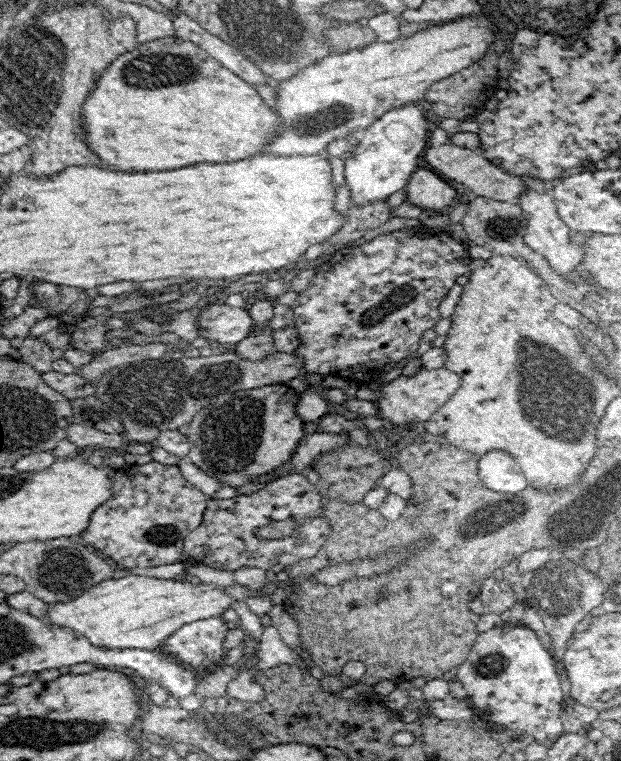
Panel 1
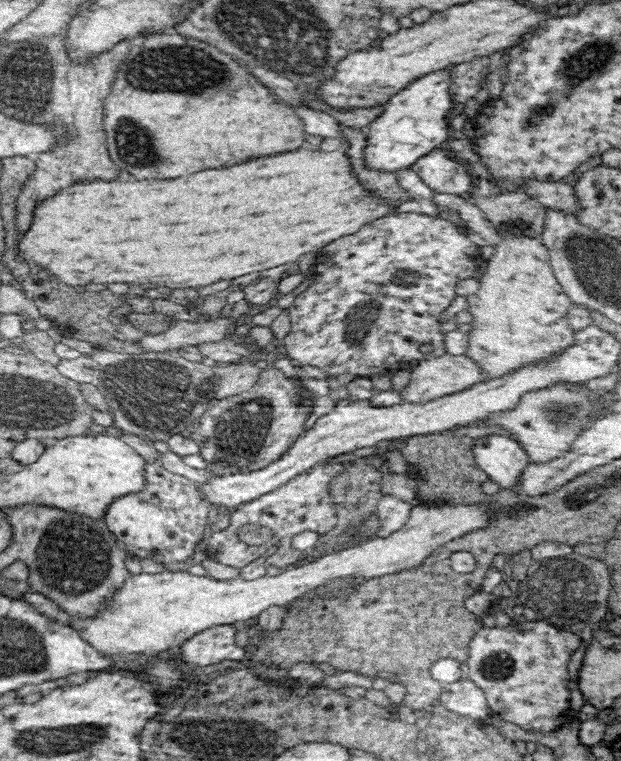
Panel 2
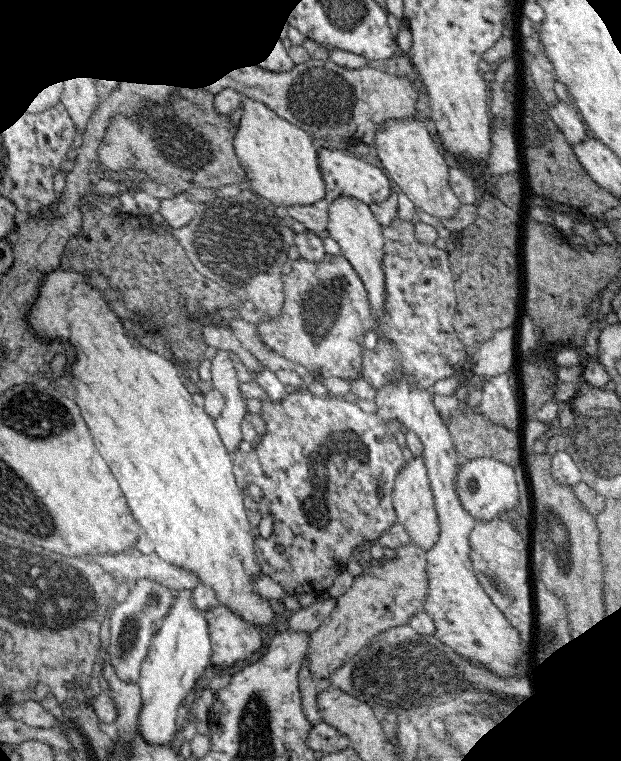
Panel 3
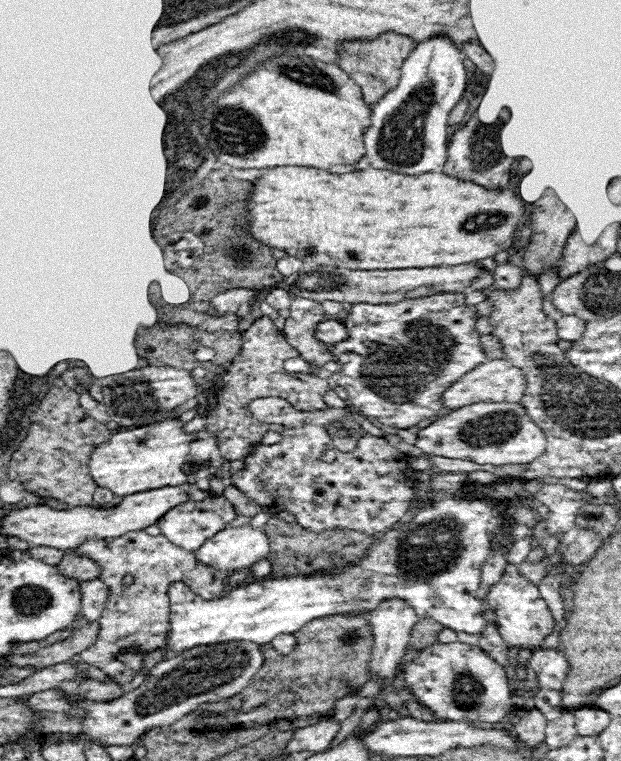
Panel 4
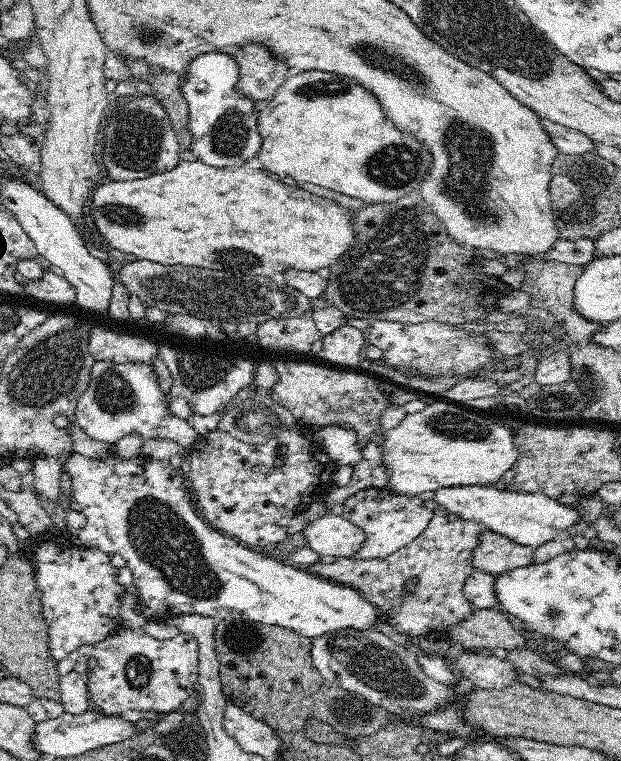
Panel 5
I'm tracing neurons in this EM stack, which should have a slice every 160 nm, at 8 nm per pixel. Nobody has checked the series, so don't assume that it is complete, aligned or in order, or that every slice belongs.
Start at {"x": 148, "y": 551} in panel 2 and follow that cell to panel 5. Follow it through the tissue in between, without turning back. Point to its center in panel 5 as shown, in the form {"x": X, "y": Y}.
{"x": 392, "y": 523}

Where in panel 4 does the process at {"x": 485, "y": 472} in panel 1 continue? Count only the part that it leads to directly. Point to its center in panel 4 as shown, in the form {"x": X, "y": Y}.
{"x": 492, "y": 432}

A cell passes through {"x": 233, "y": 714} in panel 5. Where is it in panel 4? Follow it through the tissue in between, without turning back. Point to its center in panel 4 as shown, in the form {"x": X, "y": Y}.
{"x": 319, "y": 737}

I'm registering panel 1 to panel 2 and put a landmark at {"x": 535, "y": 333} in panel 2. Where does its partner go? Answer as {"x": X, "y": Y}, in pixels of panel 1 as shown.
{"x": 525, "y": 326}

